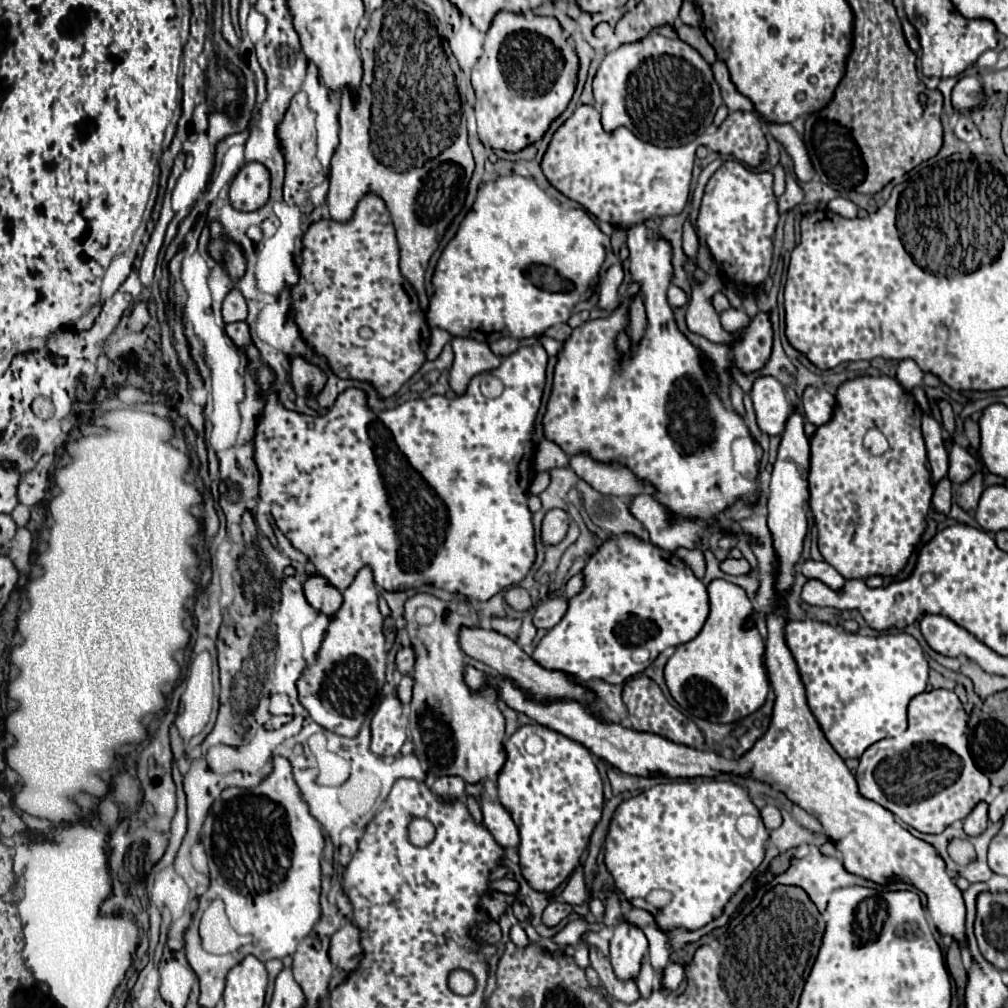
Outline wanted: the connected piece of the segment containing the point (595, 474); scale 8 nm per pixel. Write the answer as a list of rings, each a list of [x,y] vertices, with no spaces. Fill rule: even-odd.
[[[576,455],[576,457],[570,457],[570,467],[582,481],[586,481],[588,485],[592,485],[596,491],[604,495],[632,497],[640,493],[644,495],[656,493],[652,485],[636,479],[636,475],[624,465],[596,463],[588,455]]]

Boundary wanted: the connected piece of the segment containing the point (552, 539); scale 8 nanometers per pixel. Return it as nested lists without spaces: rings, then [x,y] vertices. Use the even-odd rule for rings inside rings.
[[[552,509],[542,519],[542,543],[544,545],[558,545],[568,531],[568,515],[562,509]]]

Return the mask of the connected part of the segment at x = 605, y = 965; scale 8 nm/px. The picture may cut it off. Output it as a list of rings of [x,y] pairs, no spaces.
[[[596,947],[590,949],[590,961],[592,961],[592,967],[598,971],[598,977],[600,977],[602,987],[608,991],[608,995],[614,995],[614,1001],[630,1003],[630,1001],[636,1001],[640,997],[640,991],[636,987],[636,981],[634,979],[620,981],[614,975],[614,969],[610,965],[610,959],[604,957],[604,955],[600,955]]]

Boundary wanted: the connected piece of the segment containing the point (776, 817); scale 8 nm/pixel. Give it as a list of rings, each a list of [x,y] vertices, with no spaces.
[[[768,803],[768,805],[764,805],[764,807],[760,809],[760,817],[762,817],[764,827],[766,827],[768,831],[772,831],[772,829],[780,827],[780,823],[782,823],[780,809],[778,809],[776,805],[772,805],[772,803]]]

